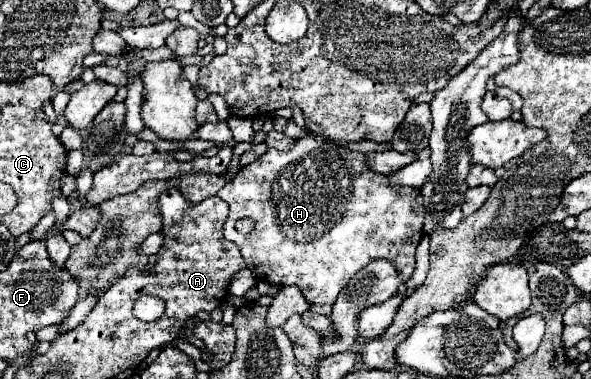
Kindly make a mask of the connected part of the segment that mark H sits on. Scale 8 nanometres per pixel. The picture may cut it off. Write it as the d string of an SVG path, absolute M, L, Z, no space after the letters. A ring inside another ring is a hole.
M306 136L286 152L268 148L252 164L242 166L218 196L230 208L224 222L224 236L240 248L250 270L266 282L280 286L298 284L310 304L334 304L348 280L374 258L390 258L398 264L402 280L408 280L414 272L414 250L422 240L426 212L422 194L418 188L410 186L392 188L386 176L366 170L366 160L360 152L316 142L312 136ZM240 218L254 220L254 230L250 234L236 232L234 224Z

